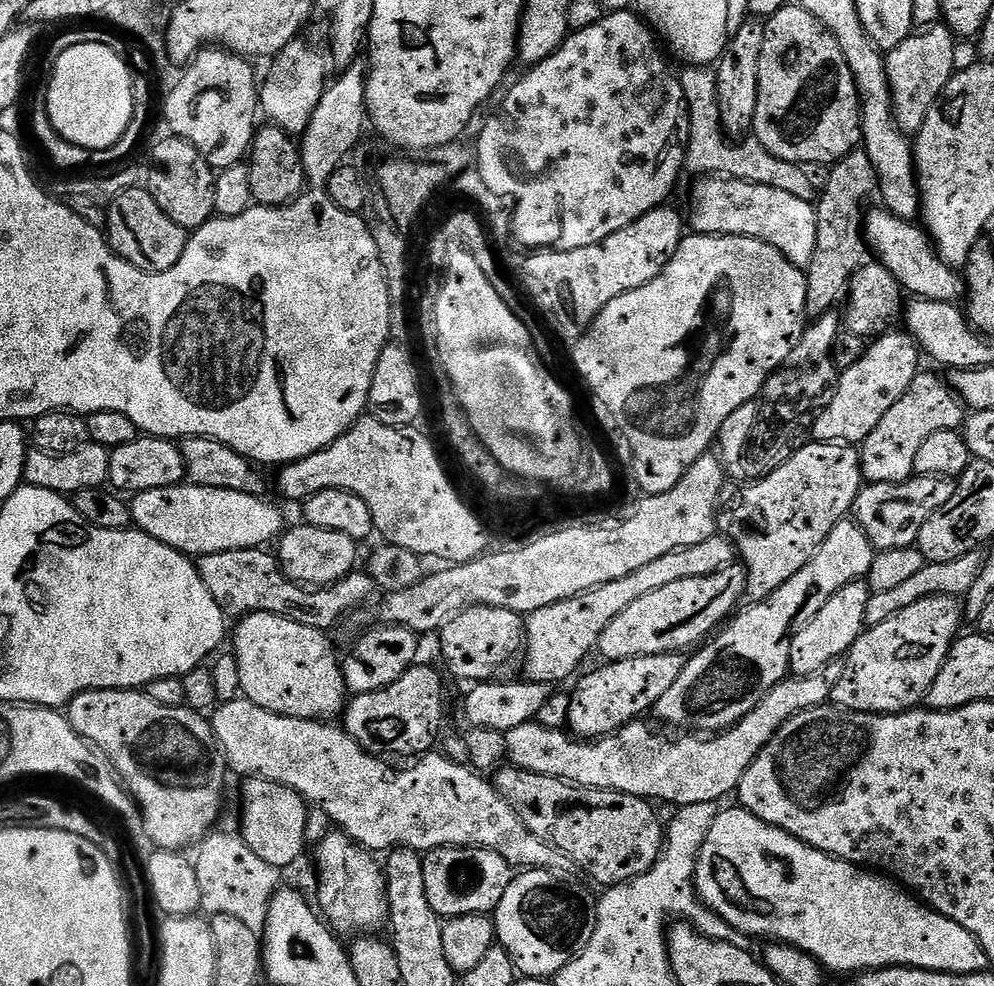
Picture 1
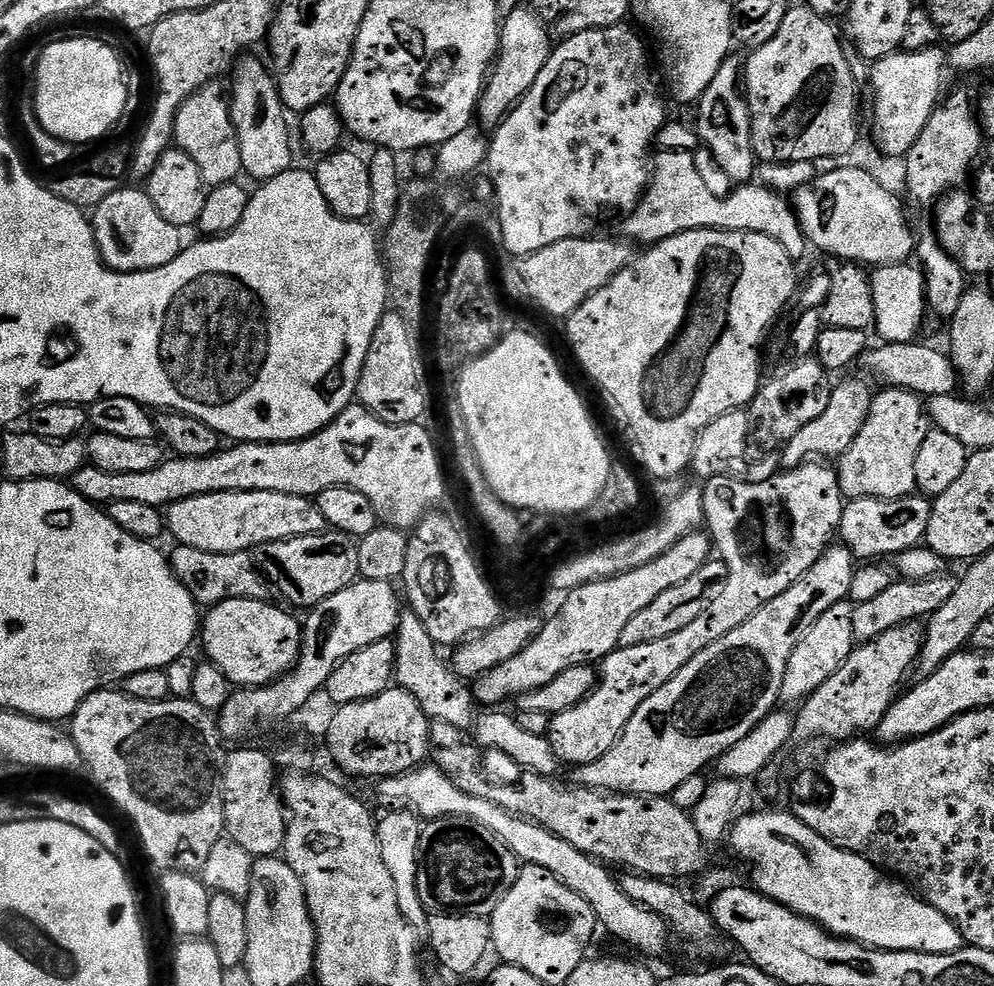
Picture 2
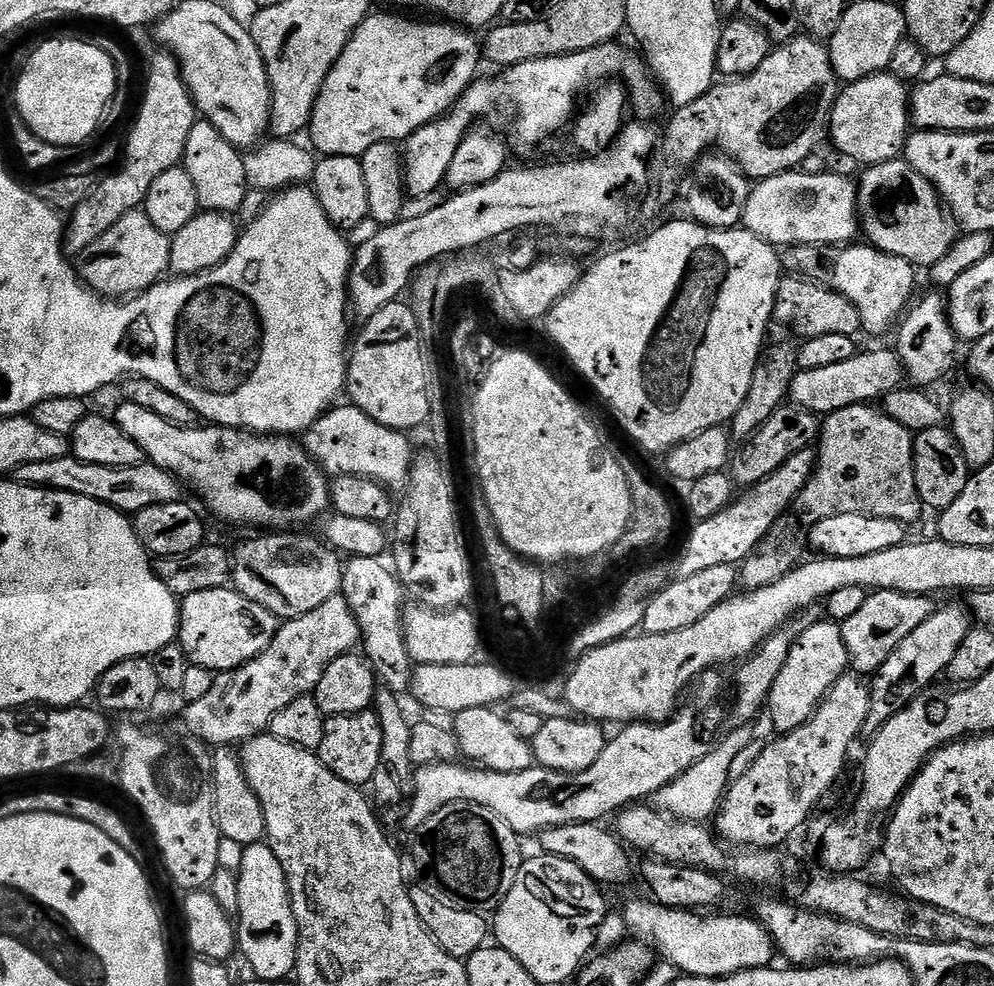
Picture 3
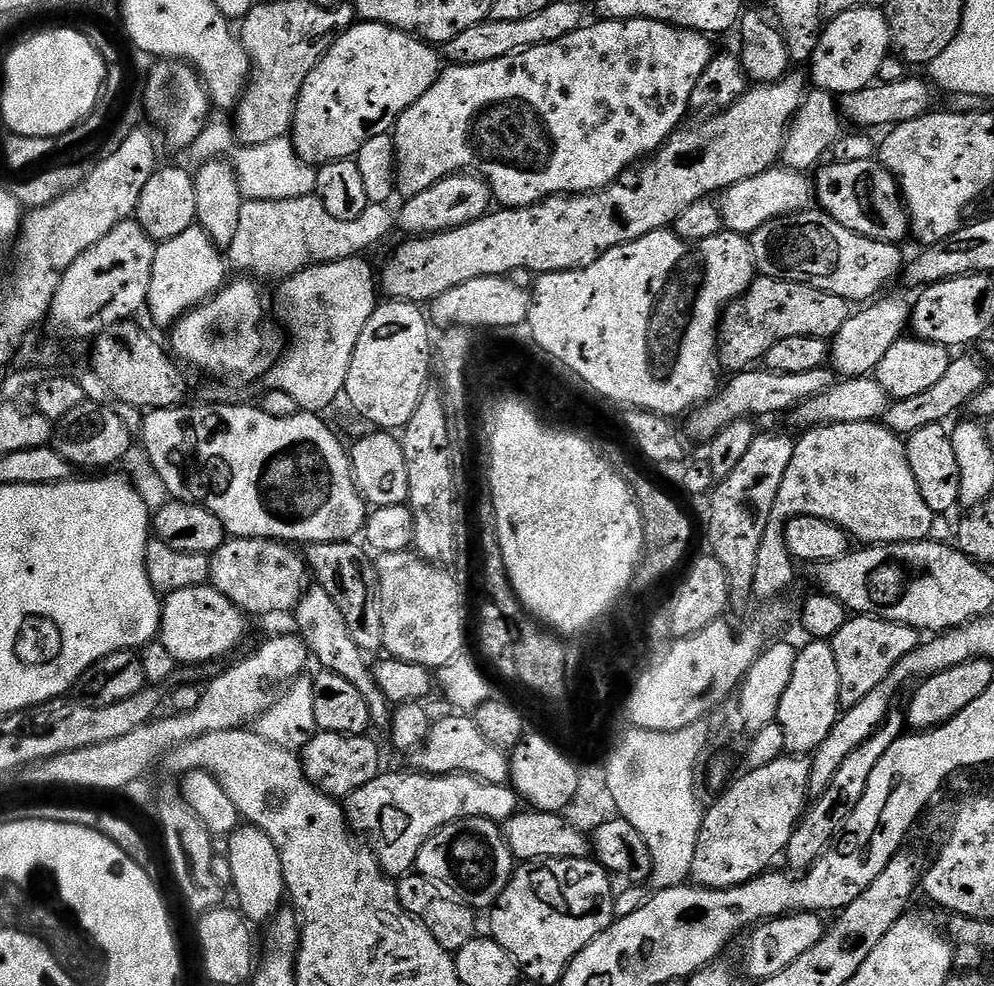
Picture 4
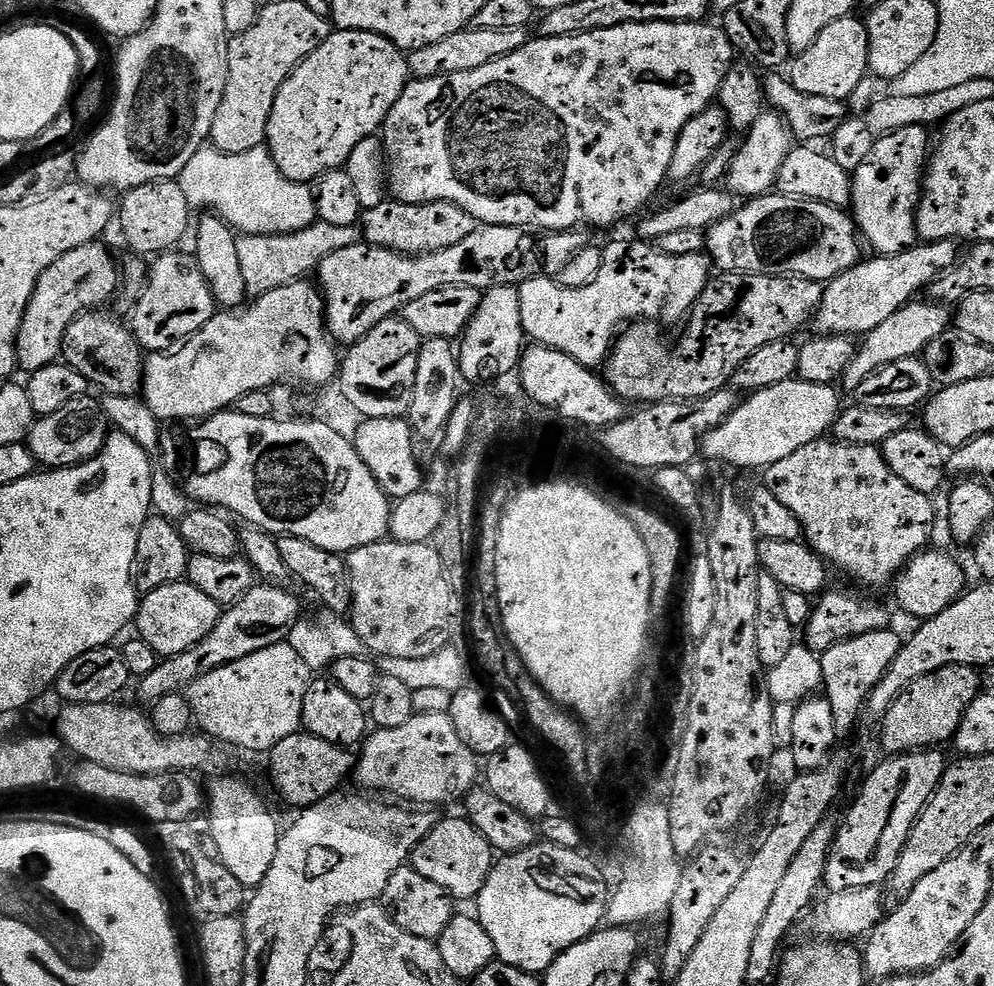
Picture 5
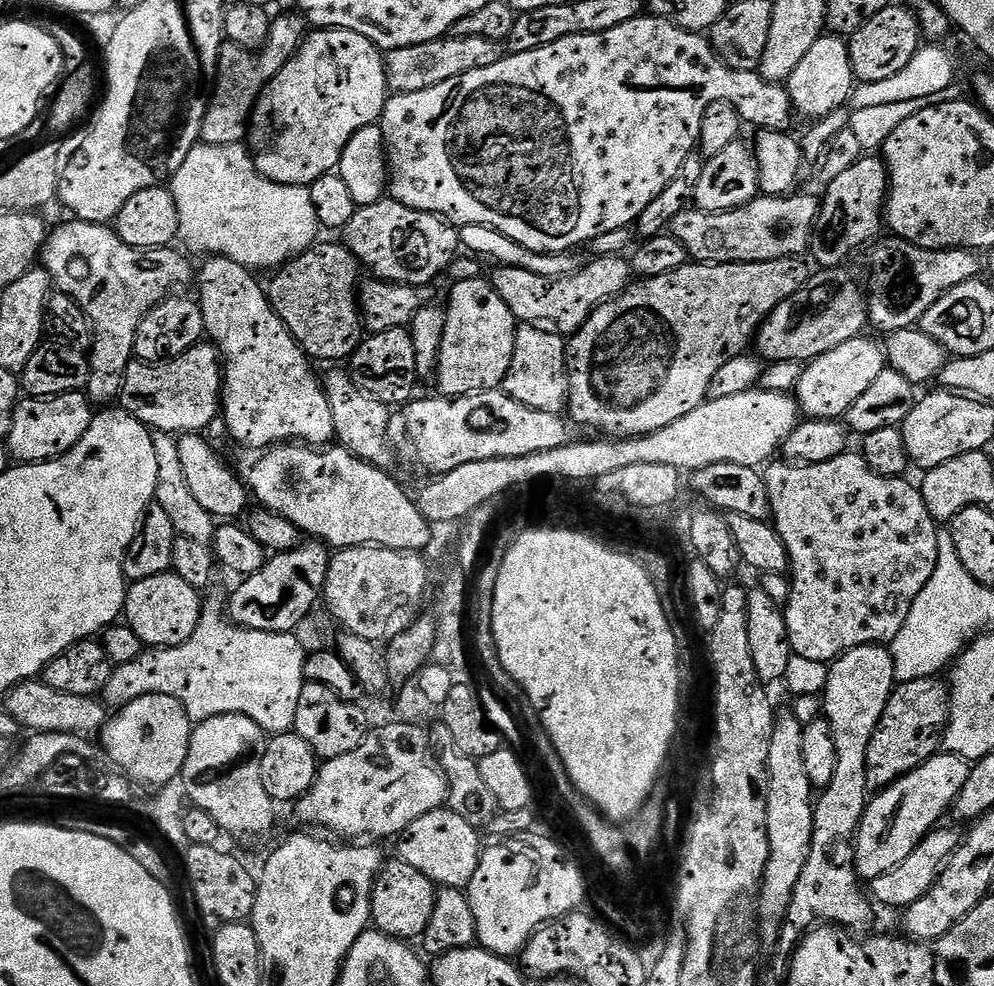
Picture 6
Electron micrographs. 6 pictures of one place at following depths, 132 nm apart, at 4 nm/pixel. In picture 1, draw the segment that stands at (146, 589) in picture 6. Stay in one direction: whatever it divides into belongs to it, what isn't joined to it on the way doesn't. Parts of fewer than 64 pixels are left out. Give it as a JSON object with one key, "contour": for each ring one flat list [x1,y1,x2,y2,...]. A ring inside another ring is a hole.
{"contour":[[255,612,239,617,236,633,231,633,231,651,238,662,243,699,286,718,331,721,346,707,344,670,325,633,314,626,302,626,278,614]]}

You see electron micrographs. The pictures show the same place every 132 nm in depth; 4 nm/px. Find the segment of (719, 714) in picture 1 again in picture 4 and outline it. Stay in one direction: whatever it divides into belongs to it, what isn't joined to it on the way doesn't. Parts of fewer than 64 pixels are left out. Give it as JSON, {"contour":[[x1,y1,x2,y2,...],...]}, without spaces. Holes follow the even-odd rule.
{"contour":[[419,770,411,771,381,771,346,798,348,823,368,841,382,870,393,878,409,875,415,869,418,850,442,826,465,816,503,822,518,811,516,789,508,784,491,784,464,772,429,776]]}

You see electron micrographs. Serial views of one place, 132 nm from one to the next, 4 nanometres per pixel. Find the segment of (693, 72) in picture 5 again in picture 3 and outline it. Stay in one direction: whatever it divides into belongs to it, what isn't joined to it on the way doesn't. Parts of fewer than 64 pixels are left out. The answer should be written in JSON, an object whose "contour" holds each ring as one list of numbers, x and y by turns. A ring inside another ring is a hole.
{"contour":[[609,42,594,46,590,50,518,62,503,69,497,80,473,80,471,86,456,99,456,105,452,109,437,120,431,120,403,141,404,186,407,195,428,194,437,191,445,183,450,162,454,162,454,150,458,150,468,129,479,121,476,119,486,115,499,102,500,92,510,103,516,104,516,121,512,124,510,144,520,152,527,148,536,148,543,140,550,139,555,132,562,131,564,127,567,129,573,123,574,113,577,111,576,99,580,92,587,93,593,86,609,78,622,78,631,111,636,111,637,117,656,118,660,107,665,107,666,97,649,72,647,64,633,52,627,52,620,42]]}

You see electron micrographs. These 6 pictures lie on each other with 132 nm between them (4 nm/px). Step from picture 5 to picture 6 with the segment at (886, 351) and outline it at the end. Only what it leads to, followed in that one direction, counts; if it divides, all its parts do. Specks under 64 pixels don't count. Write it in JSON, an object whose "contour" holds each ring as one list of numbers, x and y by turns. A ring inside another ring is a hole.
{"contour":[[864,334,855,336,850,342,842,342,842,346,803,365,800,381,794,389,794,399,807,419,840,420,847,417,850,406,854,406,854,402,874,386,874,378,884,372,886,357,883,347,866,337]]}

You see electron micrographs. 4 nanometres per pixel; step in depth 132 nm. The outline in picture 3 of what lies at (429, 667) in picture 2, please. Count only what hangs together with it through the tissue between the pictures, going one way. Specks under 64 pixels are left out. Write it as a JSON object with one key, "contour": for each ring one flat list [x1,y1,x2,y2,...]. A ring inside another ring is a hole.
{"contour":[[375,556,351,557,343,565,344,573,340,579,339,595,346,598,358,622,362,637,362,652,372,665,377,681,391,692,404,694,409,691,412,683,414,667,413,660,408,657,404,641,406,593,395,571,382,561,383,559]]}

